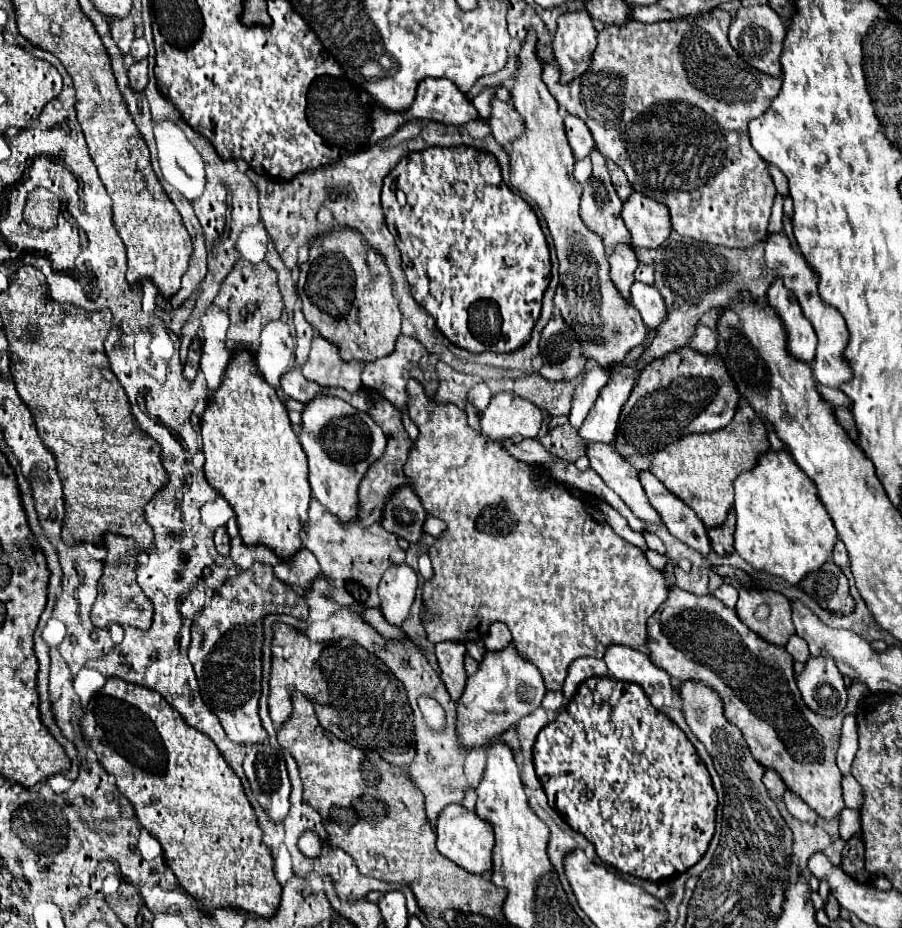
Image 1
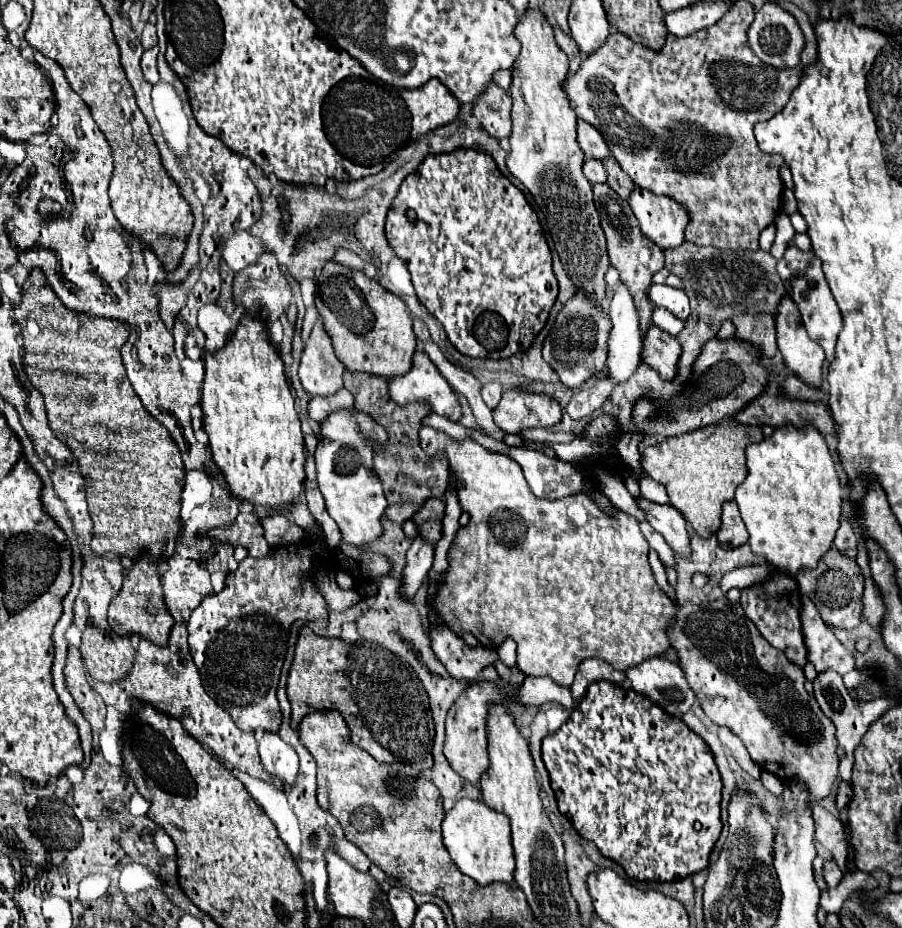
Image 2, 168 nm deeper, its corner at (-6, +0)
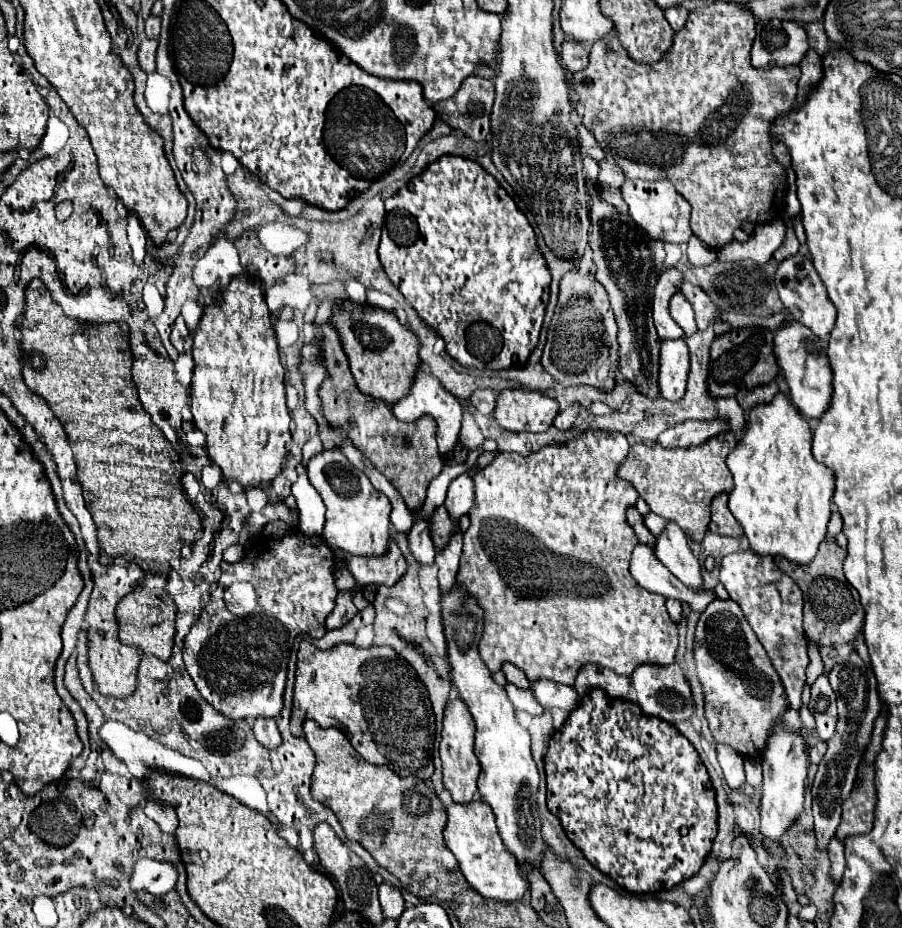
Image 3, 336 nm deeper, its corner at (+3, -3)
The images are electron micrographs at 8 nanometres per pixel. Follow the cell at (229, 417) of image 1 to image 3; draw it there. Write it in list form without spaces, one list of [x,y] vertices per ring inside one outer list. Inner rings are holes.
[[[238,275],[236,279],[232,279],[232,283],[222,289],[220,293],[222,301],[216,301],[208,307],[204,307],[202,319],[200,319],[200,327],[196,327],[194,331],[194,345],[192,345],[192,355],[194,355],[194,377],[192,377],[192,385],[190,385],[190,395],[192,395],[192,415],[194,415],[194,425],[206,435],[206,447],[210,453],[210,459],[222,469],[224,479],[236,479],[242,487],[246,485],[268,485],[280,471],[282,471],[282,463],[286,459],[286,445],[290,443],[290,415],[288,415],[288,407],[286,407],[286,397],[284,397],[284,375],[286,369],[280,363],[280,353],[278,353],[278,343],[276,343],[276,333],[270,321],[270,311],[268,305],[264,303],[264,291],[260,289],[260,279],[250,277],[250,275]]]

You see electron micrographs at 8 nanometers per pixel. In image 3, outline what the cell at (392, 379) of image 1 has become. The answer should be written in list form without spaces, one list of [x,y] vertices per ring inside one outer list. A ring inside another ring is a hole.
[[[418,371],[416,381],[414,381],[410,393],[408,393],[404,399],[400,399],[400,401],[392,407],[392,411],[394,411],[394,415],[396,415],[400,421],[404,421],[404,423],[412,423],[412,421],[416,421],[416,419],[420,419],[420,417],[424,417],[424,415],[434,417],[436,423],[438,423],[438,435],[436,435],[436,439],[438,439],[438,451],[440,451],[442,455],[446,455],[448,451],[452,451],[452,447],[456,447],[458,435],[460,435],[460,423],[462,423],[462,405],[460,405],[460,401],[458,401],[454,395],[450,395],[450,393],[440,385],[440,381],[438,381],[436,377],[432,377],[430,373]]]

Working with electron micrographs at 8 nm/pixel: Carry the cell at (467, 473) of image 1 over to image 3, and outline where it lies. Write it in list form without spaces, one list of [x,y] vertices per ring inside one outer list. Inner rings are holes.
[[[588,429],[564,445],[544,447],[536,453],[530,453],[528,457],[522,457],[518,453],[498,453],[494,461],[486,465],[486,469],[474,473],[472,479],[476,485],[476,499],[474,499],[474,509],[470,509],[468,513],[470,529],[464,535],[458,581],[468,587],[468,591],[478,599],[478,603],[486,611],[484,637],[480,641],[480,657],[484,659],[484,663],[488,665],[492,673],[500,671],[502,663],[508,661],[516,665],[518,669],[522,669],[530,681],[548,679],[562,685],[572,685],[576,679],[576,673],[586,663],[604,665],[608,669],[614,669],[620,675],[632,675],[632,671],[642,663],[660,663],[660,665],[674,663],[674,655],[678,649],[678,629],[666,611],[666,597],[658,593],[650,593],[644,587],[640,587],[628,571],[630,553],[638,545],[638,539],[626,521],[626,509],[636,505],[638,493],[630,483],[616,479],[616,469],[624,461],[628,449],[630,445],[626,437],[620,435],[618,431]]]

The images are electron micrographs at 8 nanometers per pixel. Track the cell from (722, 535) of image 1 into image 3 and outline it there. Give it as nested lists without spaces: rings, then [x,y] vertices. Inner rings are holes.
[[[720,493],[712,501],[712,521],[710,521],[710,531],[718,535],[728,535],[728,537],[740,537],[742,527],[734,519],[734,515],[728,509],[728,495]]]

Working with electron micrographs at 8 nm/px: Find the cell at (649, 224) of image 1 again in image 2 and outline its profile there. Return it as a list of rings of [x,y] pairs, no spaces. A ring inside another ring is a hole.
[[[635,188],[629,196],[629,206],[641,232],[661,250],[677,248],[685,240],[683,232],[689,222],[689,214],[669,196],[657,196],[645,188]]]

